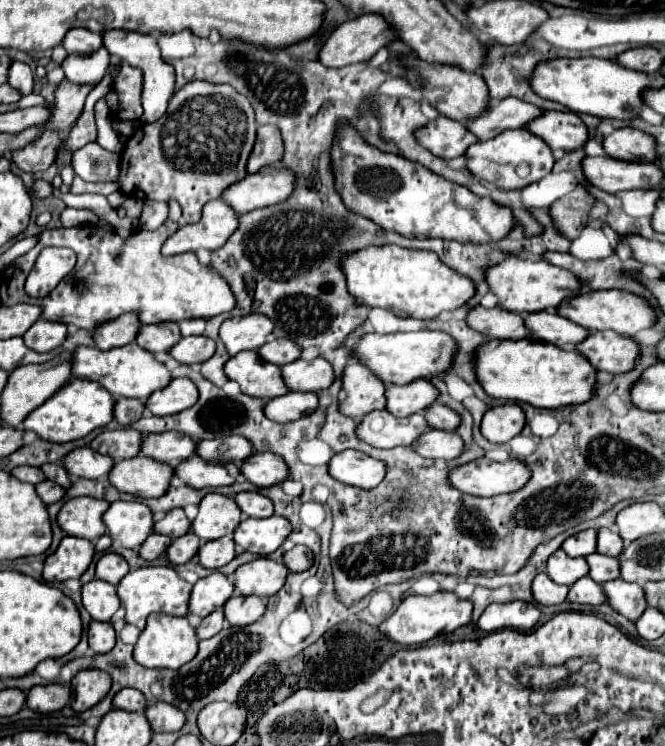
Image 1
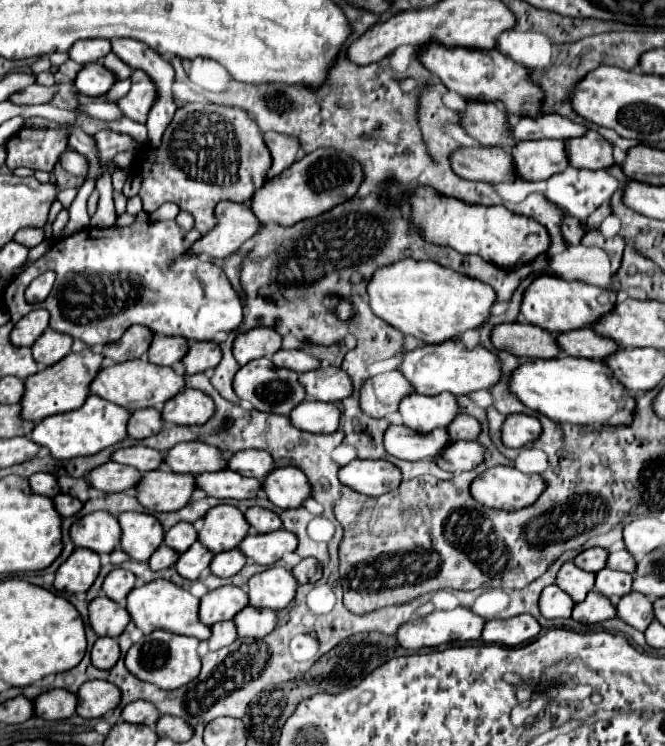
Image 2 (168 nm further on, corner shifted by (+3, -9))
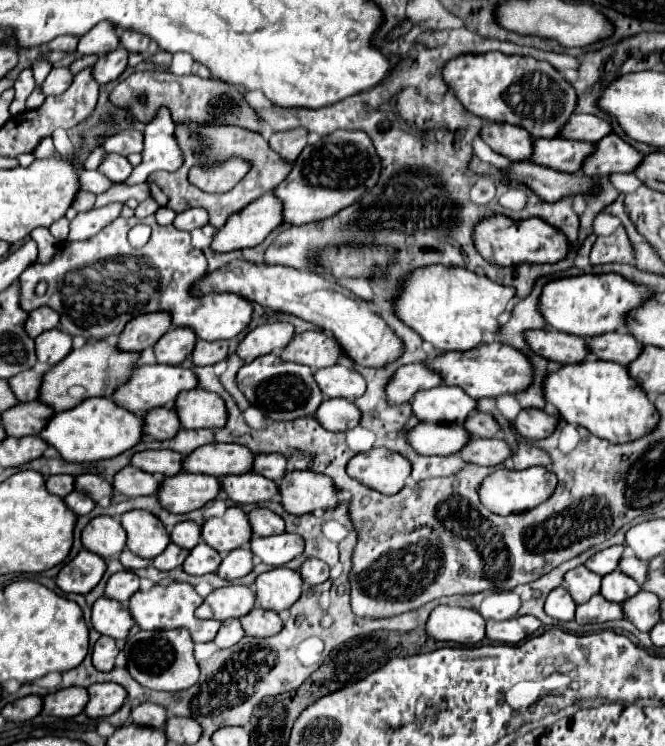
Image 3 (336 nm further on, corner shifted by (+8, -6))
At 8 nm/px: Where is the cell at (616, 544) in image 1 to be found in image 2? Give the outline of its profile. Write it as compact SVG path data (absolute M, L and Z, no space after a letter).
M615 551L609 555L609 561L607 561L607 567L609 569L617 569L617 571L625 571L625 573L635 573L635 559L629 551Z

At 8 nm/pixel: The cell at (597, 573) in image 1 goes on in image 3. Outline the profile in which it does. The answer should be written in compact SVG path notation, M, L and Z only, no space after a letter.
M618 570L602 576L600 594L602 594L606 600L610 600L610 602L622 604L622 600L634 596L638 590L640 590L638 582L632 580L630 576L626 576L626 574L618 572Z

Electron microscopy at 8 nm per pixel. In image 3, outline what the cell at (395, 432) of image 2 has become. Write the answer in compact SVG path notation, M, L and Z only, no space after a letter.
M418 424L404 434L414 452L422 456L456 454L470 438L462 424Z

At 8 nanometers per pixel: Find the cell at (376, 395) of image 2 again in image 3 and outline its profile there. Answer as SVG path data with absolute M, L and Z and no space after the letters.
M406 364L400 366L394 376L384 386L386 402L390 406L400 406L412 400L414 392L430 390L438 386L442 380L440 376L434 376L434 372L426 372L424 364Z

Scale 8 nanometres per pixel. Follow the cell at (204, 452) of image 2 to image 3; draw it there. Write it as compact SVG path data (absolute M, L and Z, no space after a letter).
M204 444L184 456L182 468L186 472L208 474L208 476L230 476L244 474L252 468L254 454L240 444Z

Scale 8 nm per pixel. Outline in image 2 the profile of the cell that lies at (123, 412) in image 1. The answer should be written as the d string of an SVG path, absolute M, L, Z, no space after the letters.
M139 409L131 415L127 431L133 439L147 439L163 429L163 417L159 409Z

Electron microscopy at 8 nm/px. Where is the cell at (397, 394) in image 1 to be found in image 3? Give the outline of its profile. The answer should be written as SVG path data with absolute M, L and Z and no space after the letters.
M440 384L432 390L416 392L410 406L414 416L422 422L464 422L476 408L476 400L466 396L458 386Z

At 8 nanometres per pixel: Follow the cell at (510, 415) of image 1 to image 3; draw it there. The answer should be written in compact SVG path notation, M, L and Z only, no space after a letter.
M536 408L520 410L520 414L514 420L516 432L526 440L548 438L554 432L556 424L558 424L556 414L546 414L544 410L536 410Z

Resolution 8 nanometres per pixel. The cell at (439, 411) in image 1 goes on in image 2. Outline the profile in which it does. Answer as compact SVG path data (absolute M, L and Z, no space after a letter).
M459 413L453 423L447 427L451 441L459 441L459 439L477 439L481 433L481 423L465 413Z

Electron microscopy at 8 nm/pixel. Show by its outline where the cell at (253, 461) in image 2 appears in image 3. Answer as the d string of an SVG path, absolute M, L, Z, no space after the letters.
M256 454L252 472L278 482L286 472L286 458L280 454Z

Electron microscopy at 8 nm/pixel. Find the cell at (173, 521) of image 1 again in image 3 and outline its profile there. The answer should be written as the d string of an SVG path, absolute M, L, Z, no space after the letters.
M180 522L170 532L170 540L180 548L192 550L200 542L200 526L194 522Z

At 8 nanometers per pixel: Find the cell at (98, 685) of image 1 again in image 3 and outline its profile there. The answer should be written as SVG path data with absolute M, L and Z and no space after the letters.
M114 682L92 684L86 690L88 690L90 700L88 700L84 712L90 718L106 718L106 716L114 714L126 698L126 690L120 684L114 684Z

